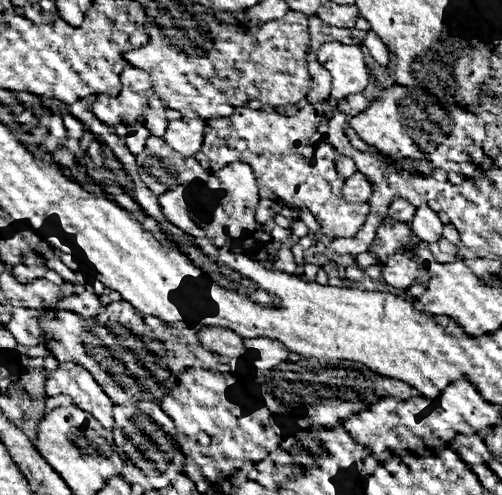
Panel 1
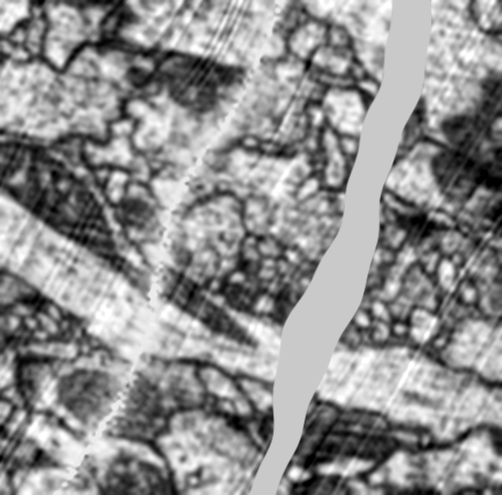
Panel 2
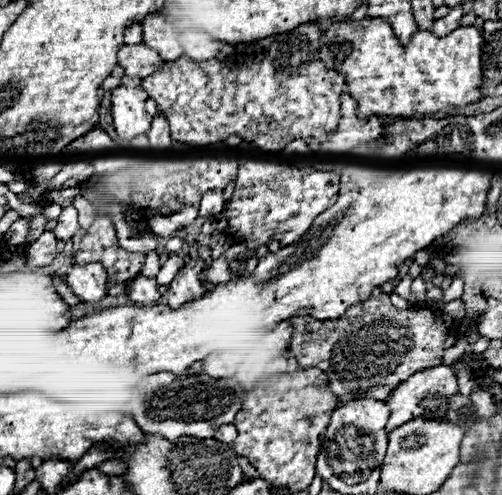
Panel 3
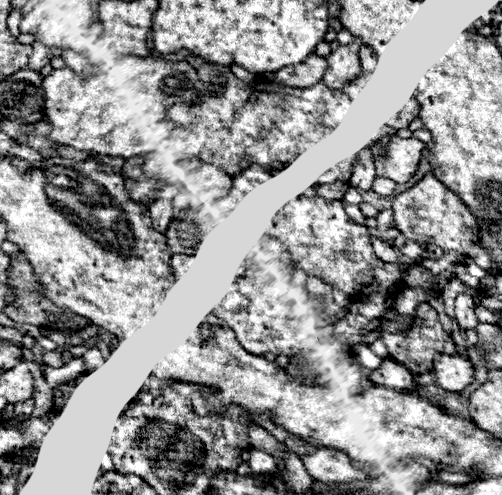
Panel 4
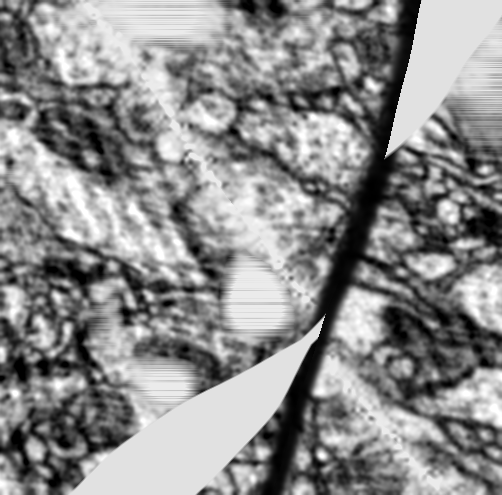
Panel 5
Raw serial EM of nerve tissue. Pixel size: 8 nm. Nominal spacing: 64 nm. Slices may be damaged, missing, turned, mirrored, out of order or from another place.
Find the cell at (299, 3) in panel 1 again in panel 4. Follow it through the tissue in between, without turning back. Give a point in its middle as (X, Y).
(343, 65)

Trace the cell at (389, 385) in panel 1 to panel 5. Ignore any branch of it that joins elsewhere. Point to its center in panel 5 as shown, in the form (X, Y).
(401, 370)

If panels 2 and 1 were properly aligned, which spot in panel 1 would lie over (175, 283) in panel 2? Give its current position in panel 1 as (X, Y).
(192, 246)

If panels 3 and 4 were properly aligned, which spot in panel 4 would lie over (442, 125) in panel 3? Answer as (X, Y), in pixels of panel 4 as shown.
(73, 163)

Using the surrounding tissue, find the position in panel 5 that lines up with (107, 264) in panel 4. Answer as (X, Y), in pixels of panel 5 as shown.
(104, 196)

